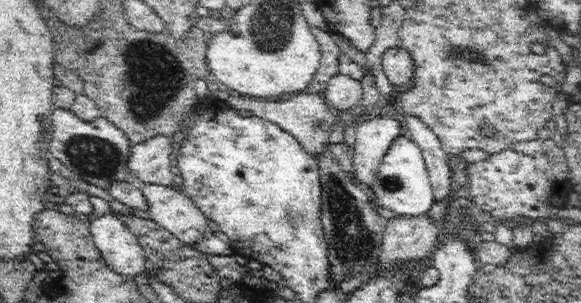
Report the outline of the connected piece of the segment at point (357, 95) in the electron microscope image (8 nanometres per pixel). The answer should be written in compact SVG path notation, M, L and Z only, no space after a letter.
M338 72L328 79L323 96L340 110L349 109L362 100L362 84L360 79Z

